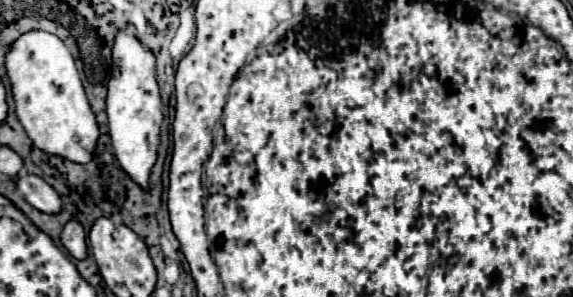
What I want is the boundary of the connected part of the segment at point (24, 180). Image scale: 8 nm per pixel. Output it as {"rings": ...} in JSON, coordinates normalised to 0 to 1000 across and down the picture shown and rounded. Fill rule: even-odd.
{"rings":[[[42,582],[42,589],[35,589],[31,603],[28,603],[28,616],[31,616],[31,643],[42,657],[42,670],[59,697],[59,704],[66,704],[66,710],[73,710],[73,717],[105,717],[108,710],[108,670],[101,663],[101,650],[94,650],[94,636],[80,616],[80,609],[73,609],[70,596],[63,596],[63,589],[49,589],[49,582]]]}

